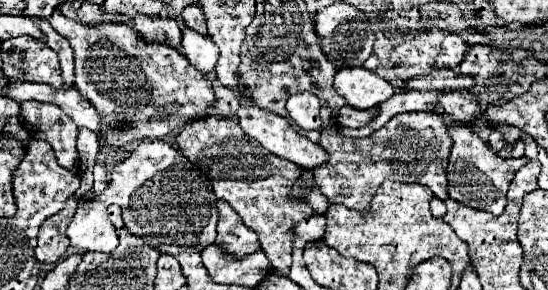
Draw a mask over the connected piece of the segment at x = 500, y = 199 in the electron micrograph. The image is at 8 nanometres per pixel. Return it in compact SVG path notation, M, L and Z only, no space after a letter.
M444 114L444 122L448 124L448 130L454 140L450 162L448 162L448 182L450 182L448 194L450 194L450 198L454 198L456 202L466 204L470 208L486 210L494 216L500 216L506 206L508 186L510 186L514 174L528 162L528 158L522 156L522 158L504 160L486 142L482 142L470 126L464 128L460 124L454 124L454 122L450 122L450 118L446 118L446 114Z

